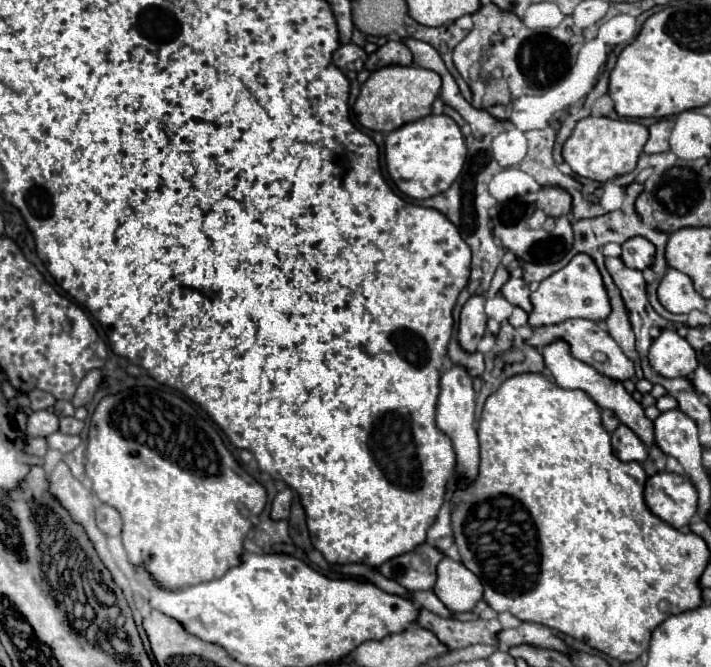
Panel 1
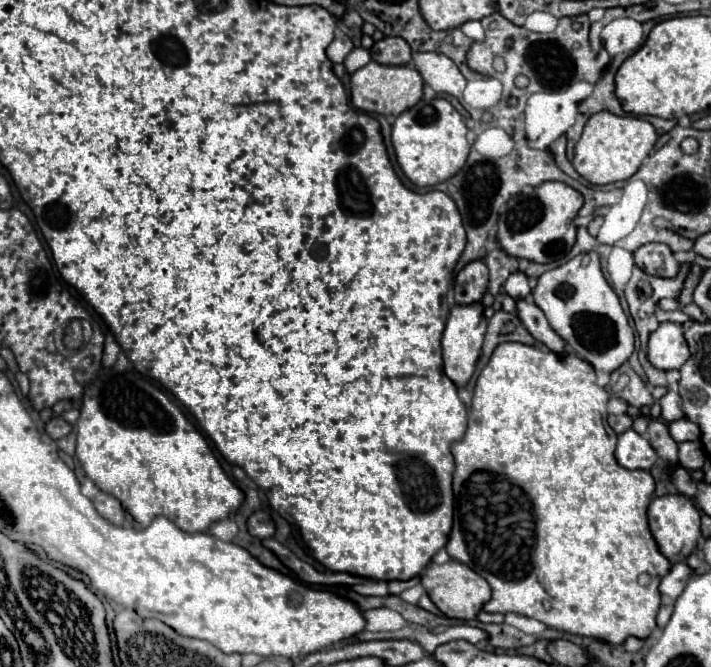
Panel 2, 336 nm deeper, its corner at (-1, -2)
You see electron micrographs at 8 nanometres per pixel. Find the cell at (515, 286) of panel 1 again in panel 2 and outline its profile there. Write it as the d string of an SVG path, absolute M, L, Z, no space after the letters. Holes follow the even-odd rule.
M514 272L510 278L504 282L504 290L514 298L522 300L530 296L530 286L528 286L528 276L524 272Z

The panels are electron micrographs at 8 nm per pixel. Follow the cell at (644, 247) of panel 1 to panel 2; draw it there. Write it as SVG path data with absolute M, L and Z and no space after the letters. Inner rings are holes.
M644 244L634 252L634 260L640 270L658 278L674 278L680 270L680 262L666 244Z

